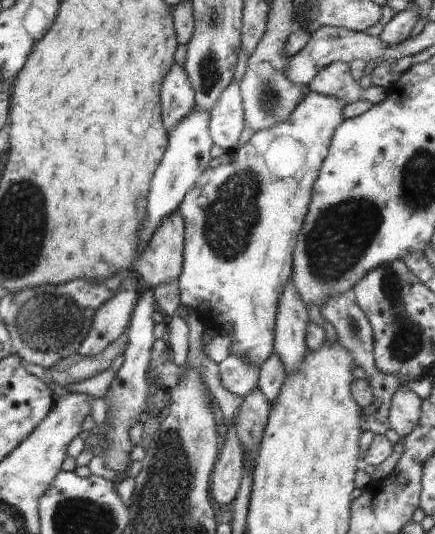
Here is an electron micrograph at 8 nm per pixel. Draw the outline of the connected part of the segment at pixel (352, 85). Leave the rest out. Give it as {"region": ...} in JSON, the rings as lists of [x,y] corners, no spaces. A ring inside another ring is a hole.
{"region":[[[335,61],[321,67],[309,82],[308,90],[338,98],[345,104],[356,100],[368,100],[373,105],[387,98],[387,89],[373,87],[361,89],[356,81],[351,79],[347,63]]]}

